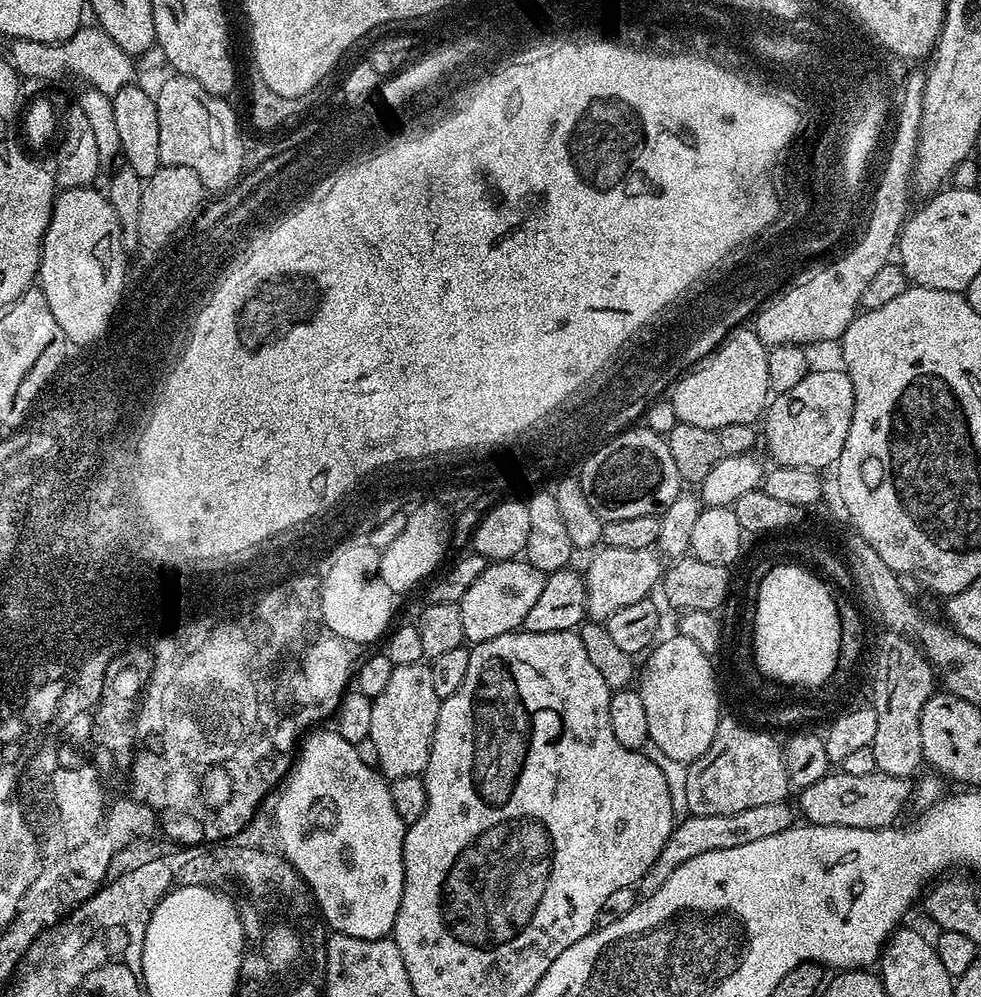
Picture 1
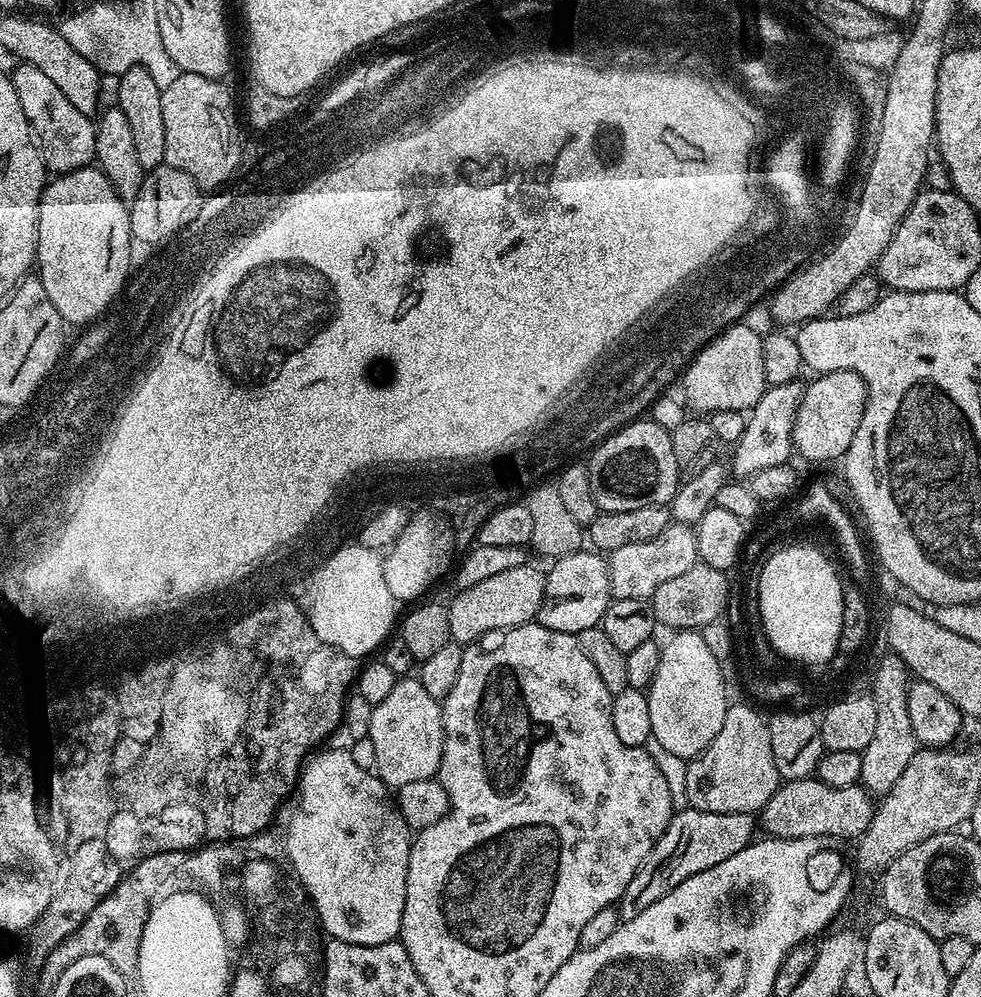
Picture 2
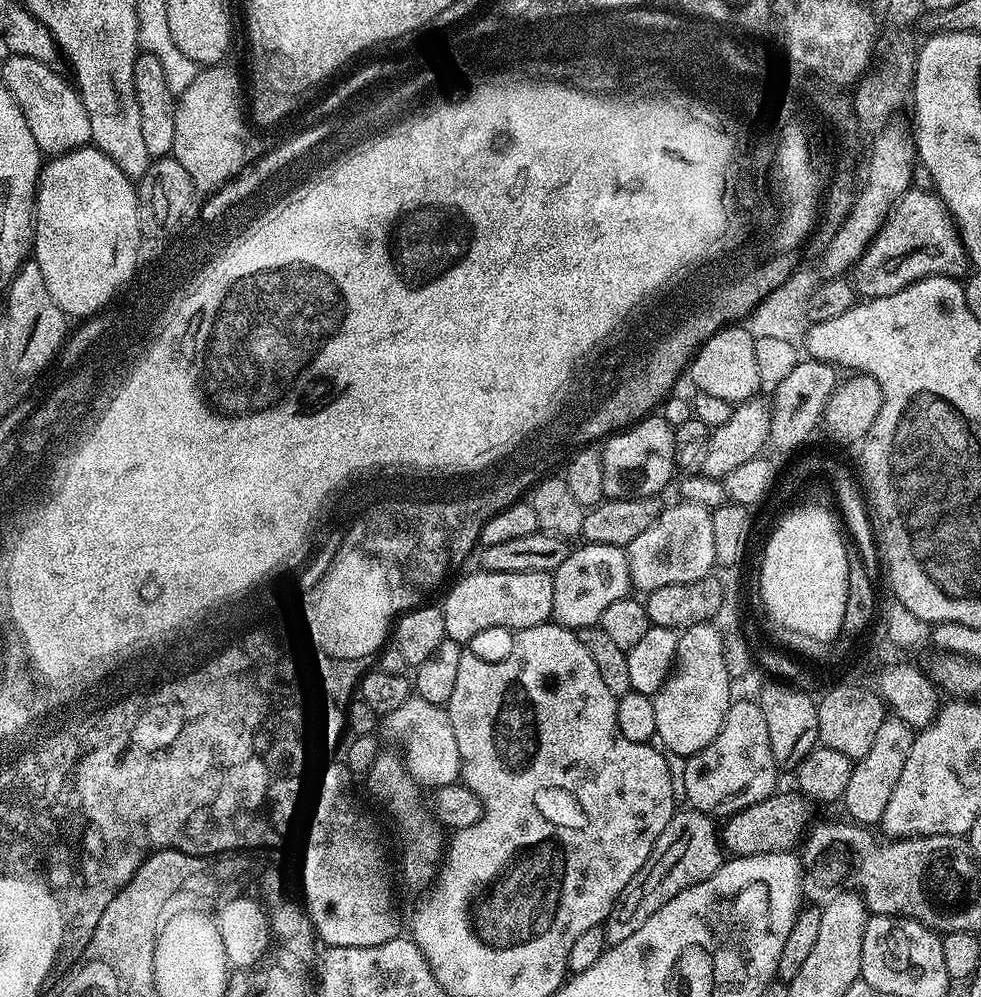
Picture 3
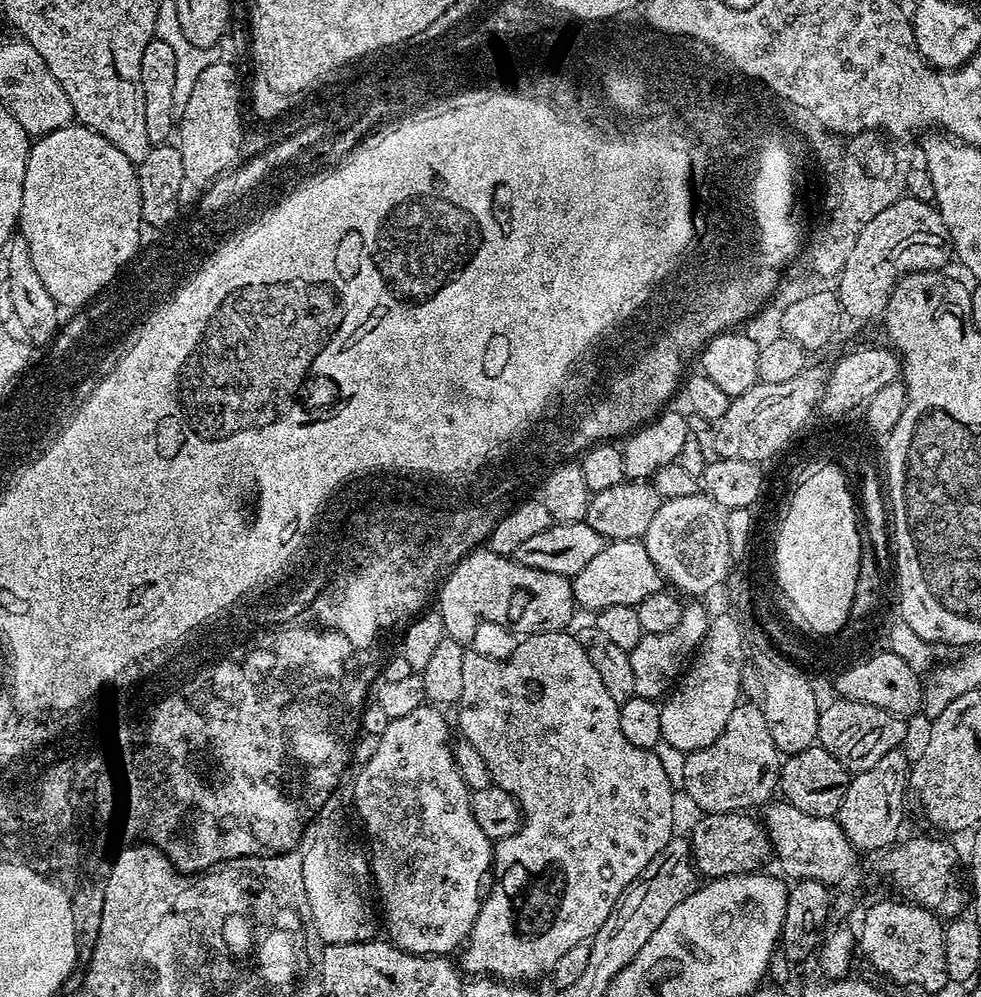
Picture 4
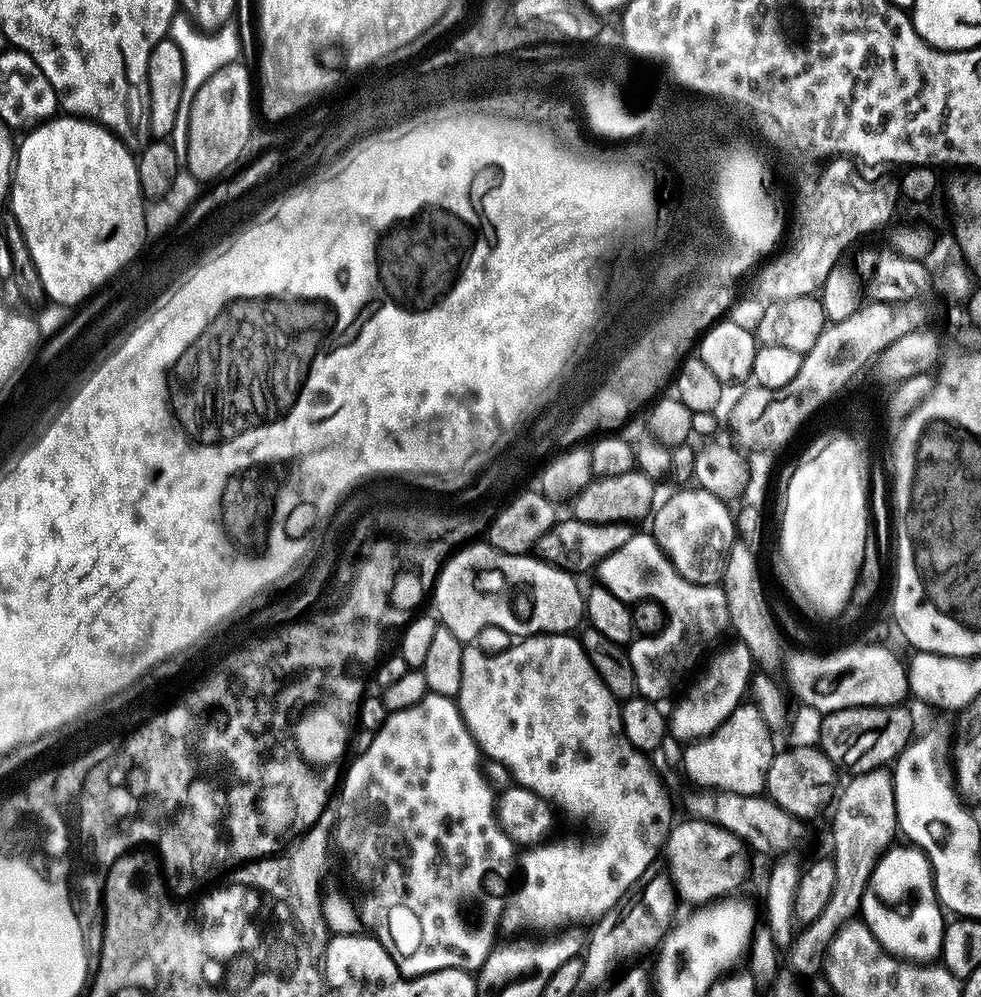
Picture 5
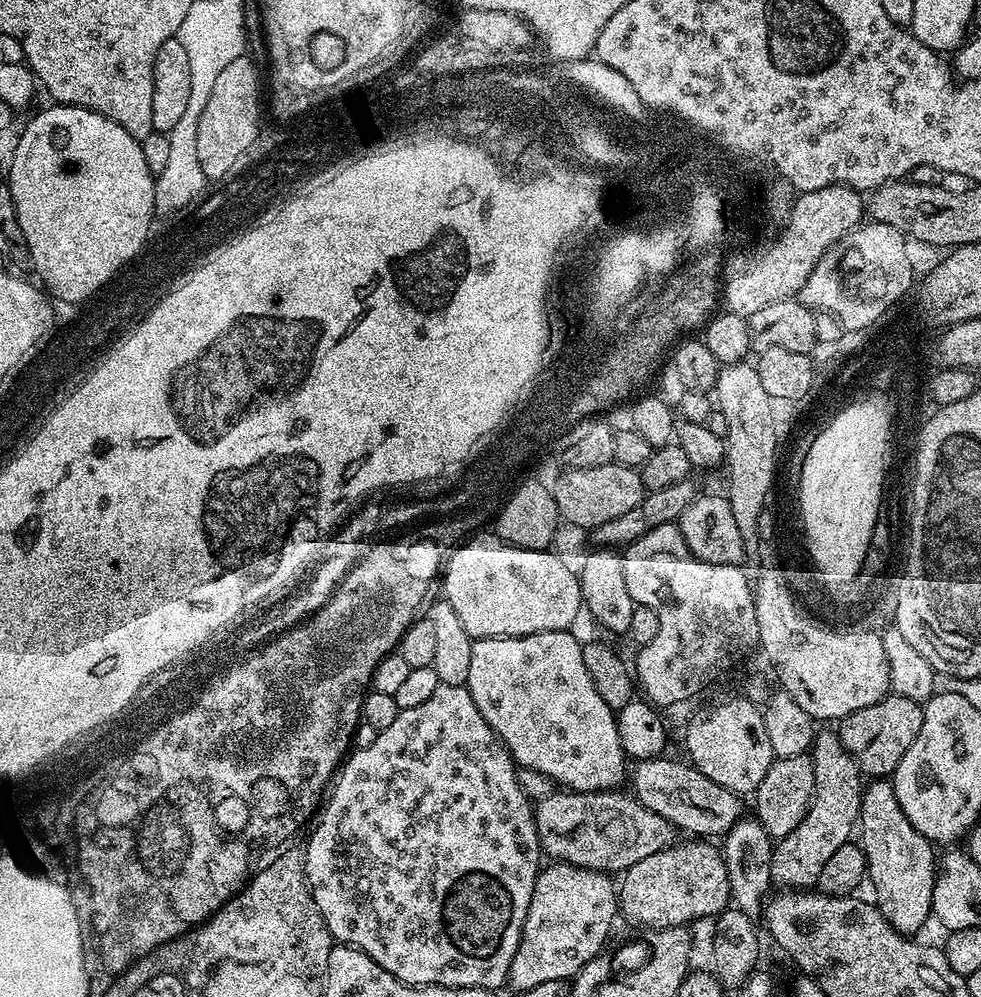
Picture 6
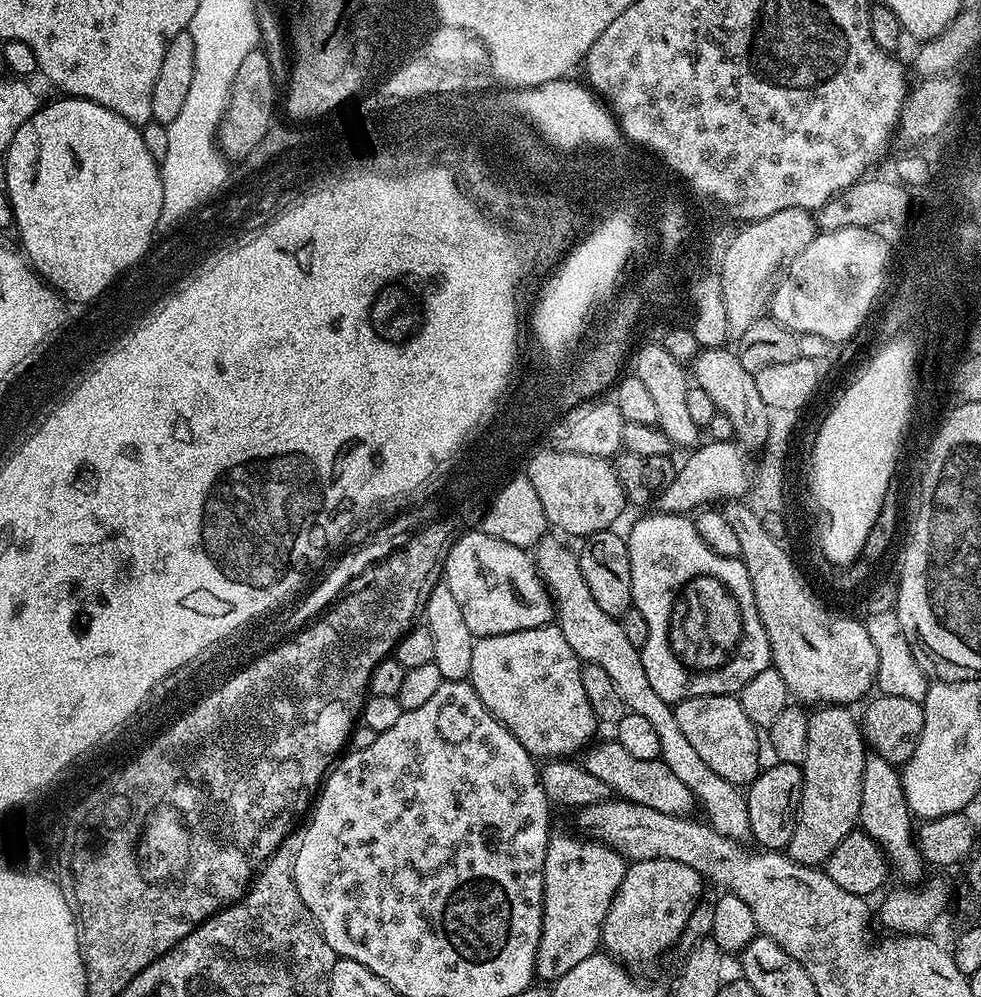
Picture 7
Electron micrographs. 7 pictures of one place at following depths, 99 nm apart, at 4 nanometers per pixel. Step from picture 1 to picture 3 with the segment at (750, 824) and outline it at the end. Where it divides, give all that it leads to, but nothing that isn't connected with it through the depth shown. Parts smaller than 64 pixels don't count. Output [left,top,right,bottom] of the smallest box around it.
[603,811,722,945]

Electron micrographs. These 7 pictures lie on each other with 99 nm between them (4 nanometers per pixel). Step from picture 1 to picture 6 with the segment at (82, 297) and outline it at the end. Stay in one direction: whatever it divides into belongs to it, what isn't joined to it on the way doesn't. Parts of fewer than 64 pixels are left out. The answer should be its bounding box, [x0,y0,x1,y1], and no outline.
[6,104,156,306]

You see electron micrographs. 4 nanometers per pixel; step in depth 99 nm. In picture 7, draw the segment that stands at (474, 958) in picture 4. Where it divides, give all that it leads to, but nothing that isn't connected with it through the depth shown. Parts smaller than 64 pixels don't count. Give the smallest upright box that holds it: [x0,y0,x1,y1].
[470,626,598,758]

